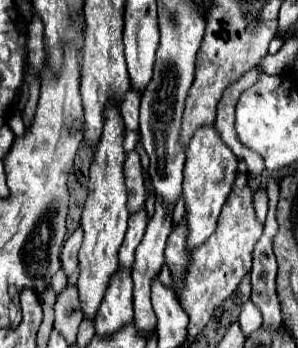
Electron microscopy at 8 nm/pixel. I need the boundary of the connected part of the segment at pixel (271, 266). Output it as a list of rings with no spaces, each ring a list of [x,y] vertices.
[[[275,179],[267,181],[269,191],[267,221],[261,239],[255,245],[253,253],[253,271],[251,271],[251,285],[253,285],[253,303],[263,313],[263,325],[275,329],[281,323],[281,306],[275,295],[275,275],[277,275],[277,261],[273,255],[273,237],[277,235],[277,201],[279,201],[279,183]]]

